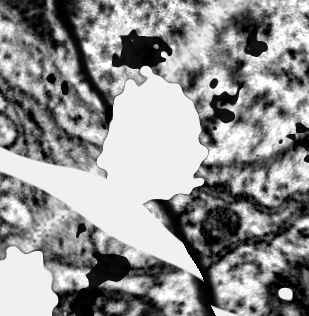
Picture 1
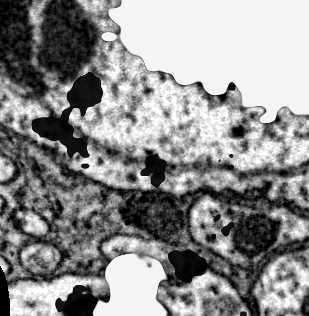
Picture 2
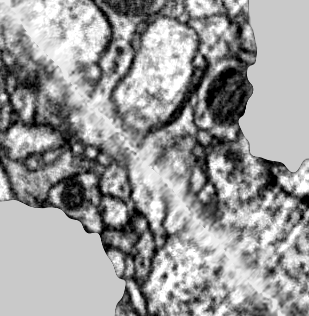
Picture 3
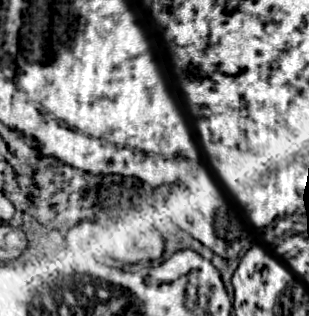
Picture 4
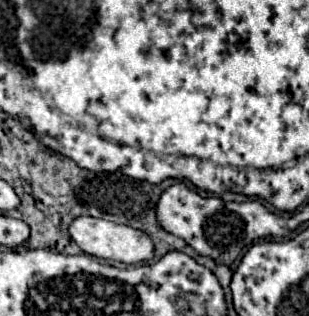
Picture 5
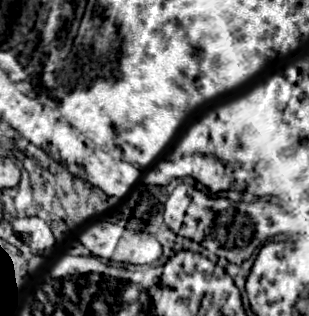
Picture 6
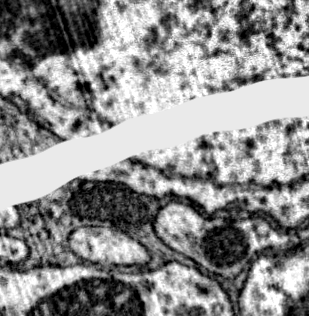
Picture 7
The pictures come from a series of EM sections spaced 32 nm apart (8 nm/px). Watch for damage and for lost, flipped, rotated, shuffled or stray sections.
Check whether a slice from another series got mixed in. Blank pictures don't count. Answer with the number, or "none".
3

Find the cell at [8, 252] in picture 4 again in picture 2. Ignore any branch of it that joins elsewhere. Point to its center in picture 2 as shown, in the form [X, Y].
[39, 258]

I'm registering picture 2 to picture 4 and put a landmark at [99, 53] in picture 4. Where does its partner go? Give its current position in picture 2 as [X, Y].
[117, 68]

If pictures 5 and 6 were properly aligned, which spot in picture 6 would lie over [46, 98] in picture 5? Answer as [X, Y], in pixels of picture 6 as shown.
[70, 125]

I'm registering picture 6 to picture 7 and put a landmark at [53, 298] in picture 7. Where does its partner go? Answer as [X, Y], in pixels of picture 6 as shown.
[56, 281]

